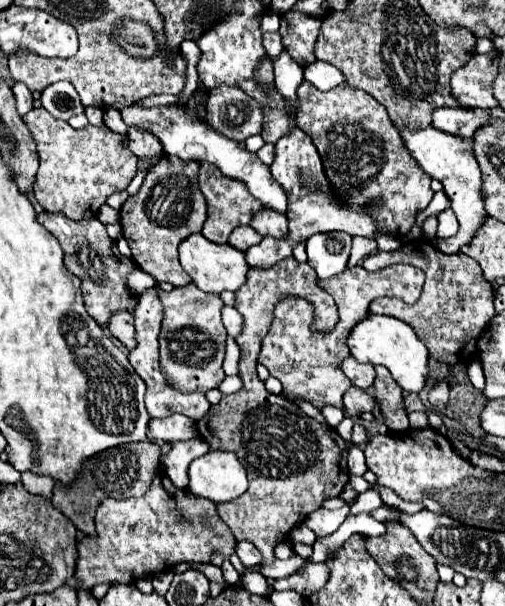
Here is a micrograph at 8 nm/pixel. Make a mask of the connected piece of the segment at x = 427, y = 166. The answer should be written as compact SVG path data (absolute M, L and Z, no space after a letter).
M427 127L427 129L401 129L399 131L405 149L409 151L409 155L417 161L417 165L433 179L439 179L443 183L443 189L447 193L447 197L451 199L451 209L455 211L455 215L459 217L459 233L455 237L443 239L443 245L435 245L437 251L451 255L451 253L459 253L459 249L463 245L467 245L467 241L471 241L471 237L475 235L475 231L479 229L481 221L485 221L487 211L483 209L483 197L479 193L479 185L481 185L481 173L479 173L479 165L473 153L473 137L465 139L459 135L451 135L451 133L443 133L435 127Z

